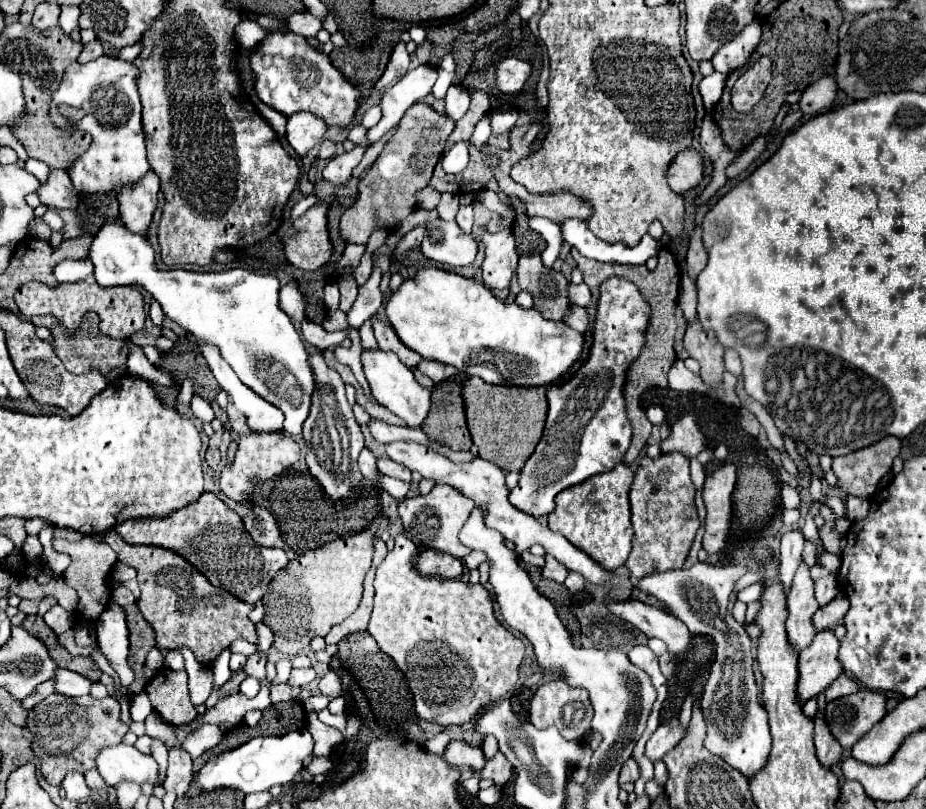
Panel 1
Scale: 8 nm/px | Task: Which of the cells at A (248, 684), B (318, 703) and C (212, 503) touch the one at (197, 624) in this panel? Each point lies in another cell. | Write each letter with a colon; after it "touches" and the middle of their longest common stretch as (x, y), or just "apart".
A: apart
B: apart
C: touches (188, 561)

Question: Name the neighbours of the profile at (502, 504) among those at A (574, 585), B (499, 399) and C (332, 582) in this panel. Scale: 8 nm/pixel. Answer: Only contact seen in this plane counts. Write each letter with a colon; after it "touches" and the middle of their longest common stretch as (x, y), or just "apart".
A: touches (577, 572)
B: touches (493, 463)
C: apart

